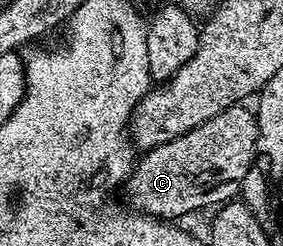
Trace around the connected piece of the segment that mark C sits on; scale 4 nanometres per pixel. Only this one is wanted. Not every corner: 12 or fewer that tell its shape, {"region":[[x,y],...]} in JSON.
{"region":[[251,109],[147,151],[127,205],[177,220],[241,193]]}

